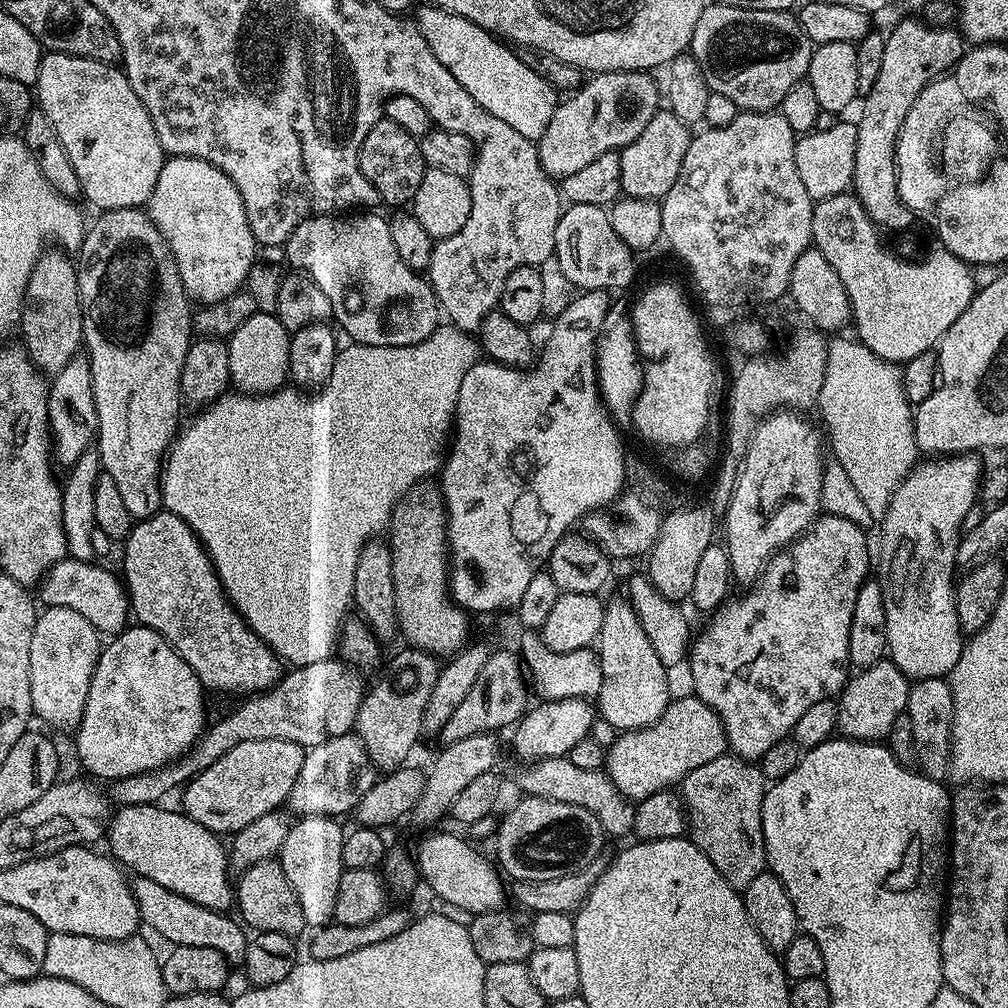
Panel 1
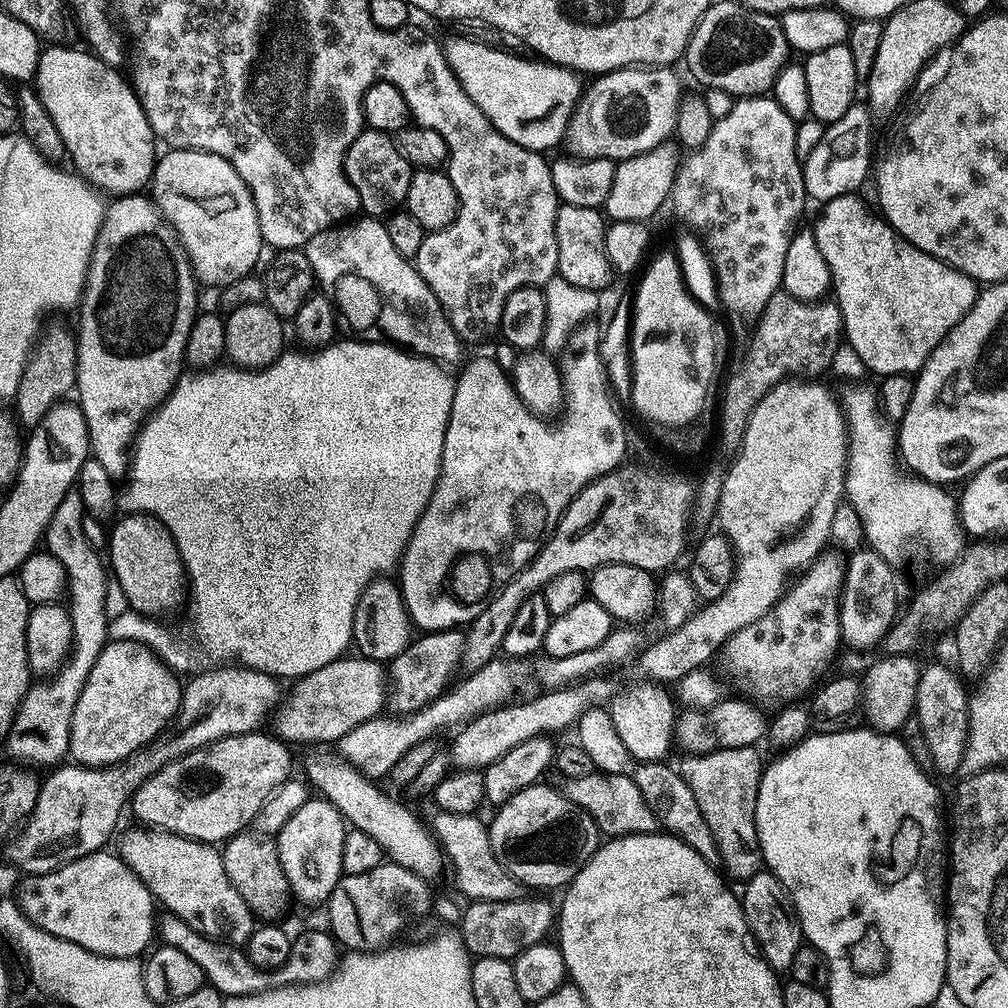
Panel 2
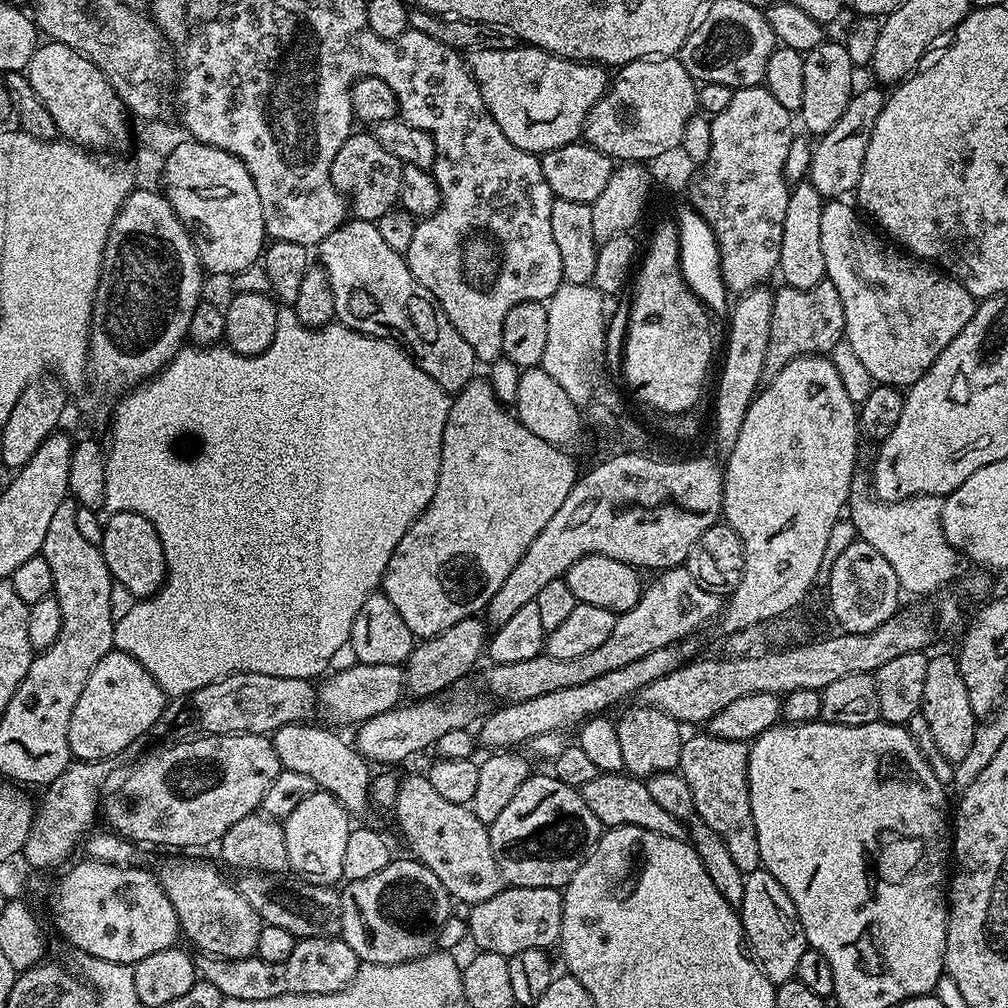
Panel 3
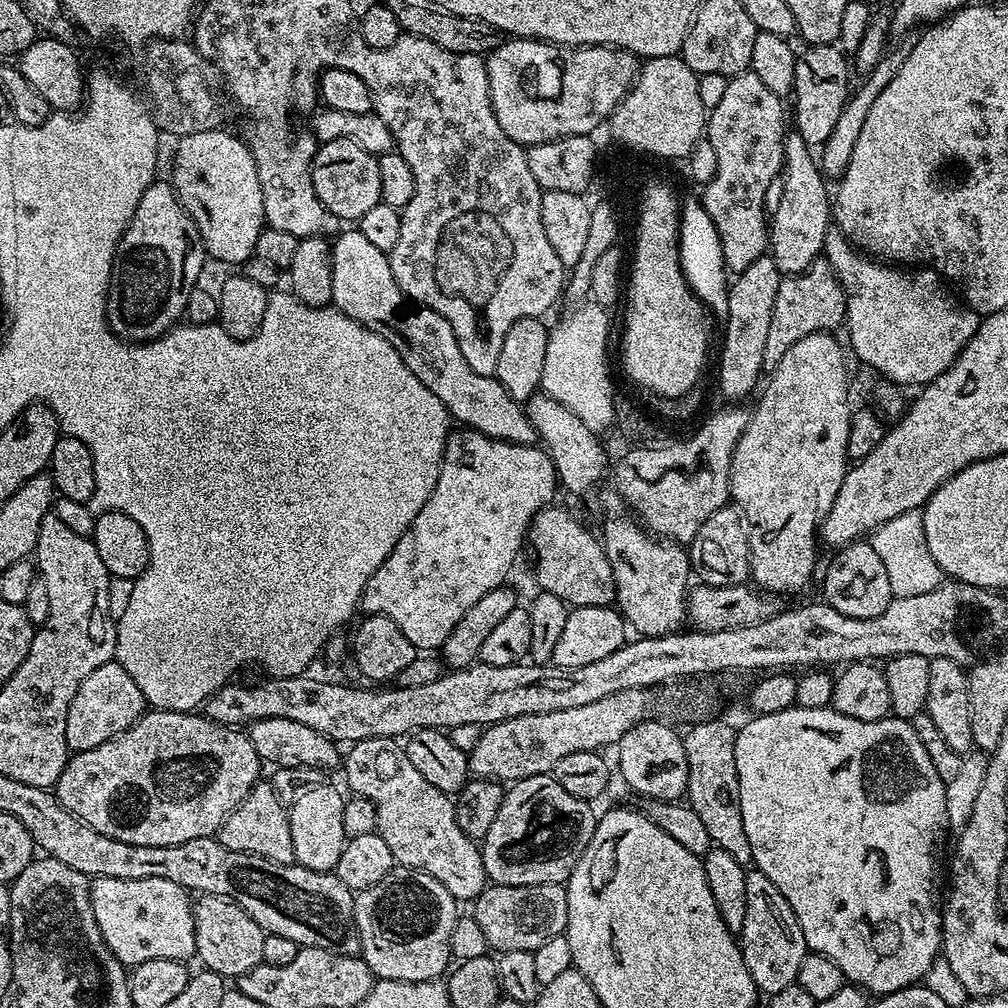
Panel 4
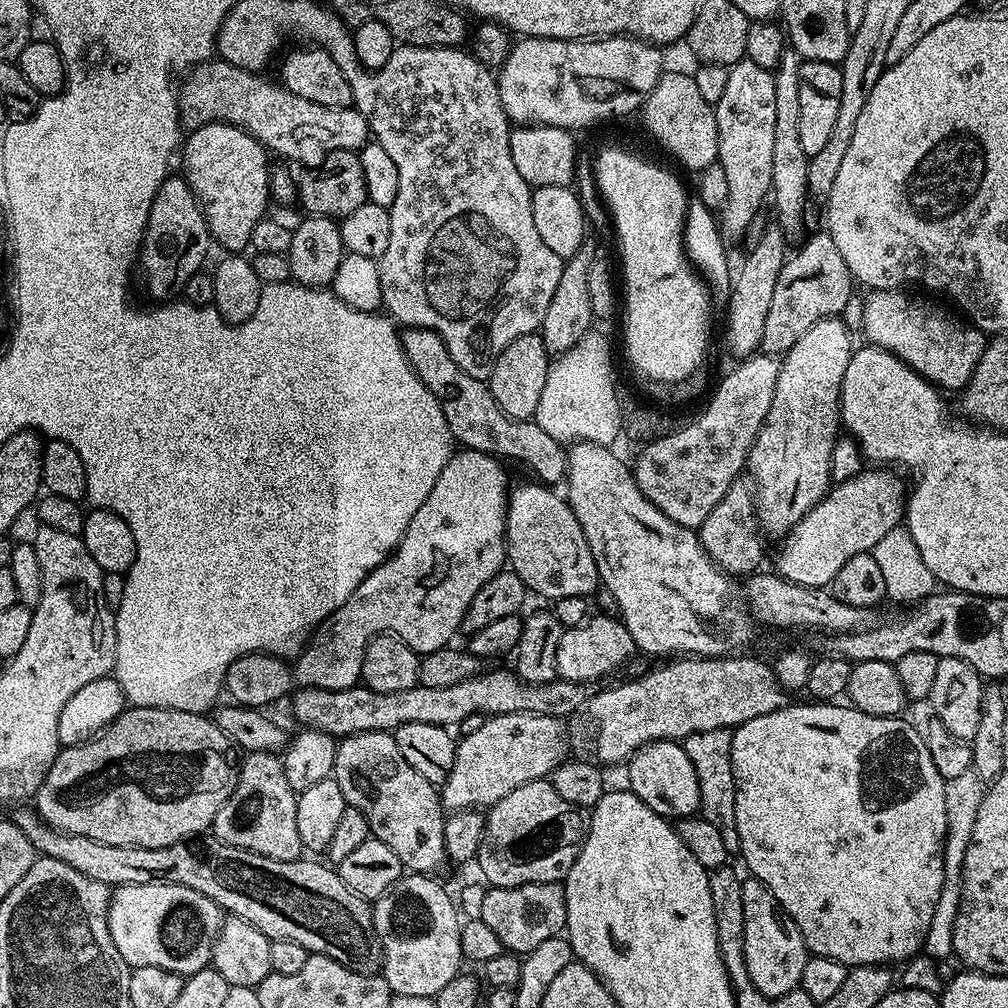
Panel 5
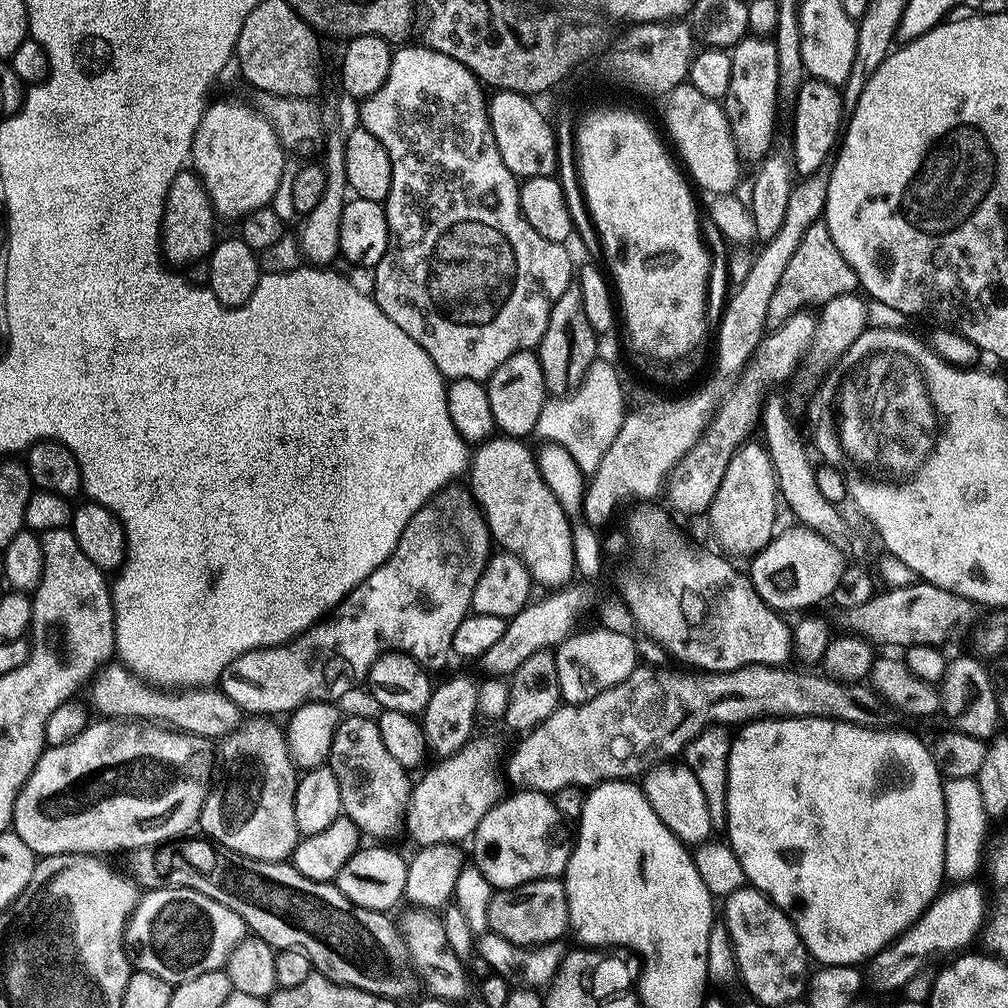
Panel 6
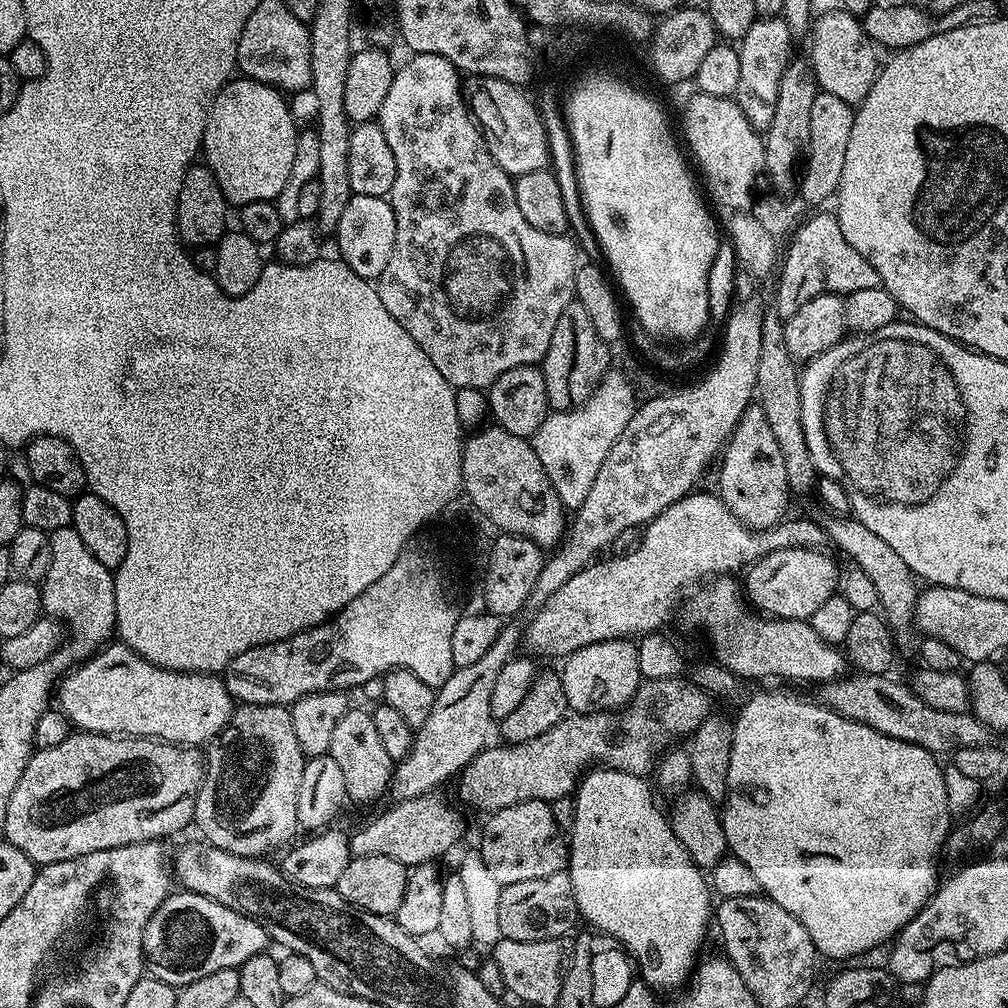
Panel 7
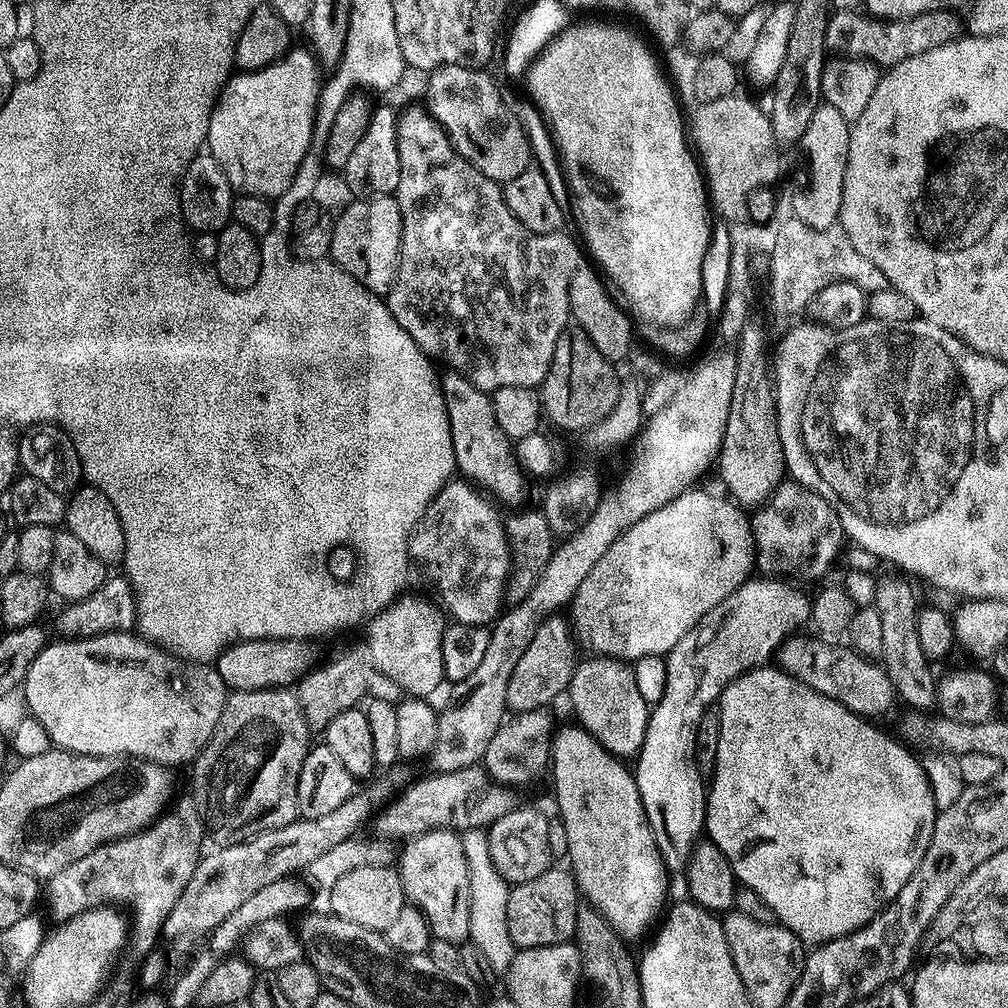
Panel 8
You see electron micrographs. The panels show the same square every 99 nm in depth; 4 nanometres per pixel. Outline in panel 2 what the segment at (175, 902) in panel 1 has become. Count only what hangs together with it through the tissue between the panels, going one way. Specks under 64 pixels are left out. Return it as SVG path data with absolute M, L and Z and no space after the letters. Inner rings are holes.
M164 914L164 917L159 917L158 920L158 936L160 936L165 945L169 948L177 948L183 953L190 954L201 966L204 971L207 983L213 988L220 991L221 996L227 998L230 996L248 996L250 993L262 992L266 988L274 988L282 984L305 984L315 983L317 980L323 980L325 976L336 966L338 962L338 955L336 956L336 948L338 949L338 941L331 931L323 930L319 932L318 929L312 928L309 932L300 932L294 936L292 940L292 949L288 955L288 960L276 969L274 972L266 972L263 968L256 968L248 961L248 953L243 947L237 946L231 942L221 942L216 938L209 938L199 928L184 920L181 916L173 914Z

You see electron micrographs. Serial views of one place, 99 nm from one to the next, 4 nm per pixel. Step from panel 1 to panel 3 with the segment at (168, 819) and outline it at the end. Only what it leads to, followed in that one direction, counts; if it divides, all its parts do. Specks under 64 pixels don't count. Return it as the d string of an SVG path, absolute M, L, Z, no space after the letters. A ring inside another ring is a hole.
M180 860L177 864L164 864L158 871L158 879L162 890L166 890L166 898L170 898L170 906L174 906L174 914L178 914L178 922L180 923L181 933L193 944L193 949L201 948L199 951L206 956L219 956L221 960L237 960L238 958L246 958L247 956L256 955L256 947L258 946L258 934L262 927L260 915L254 910L254 906L250 906L250 902L246 902L246 898L242 898L242 894L236 888L235 883L230 879L227 880L218 869L212 864L207 864L204 860Z

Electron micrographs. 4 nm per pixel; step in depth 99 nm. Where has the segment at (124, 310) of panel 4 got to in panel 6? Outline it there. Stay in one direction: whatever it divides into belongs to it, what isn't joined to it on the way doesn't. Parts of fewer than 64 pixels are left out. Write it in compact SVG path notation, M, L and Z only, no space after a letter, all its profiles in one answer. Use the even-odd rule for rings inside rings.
M182 170L170 182L170 190L164 203L164 222L160 225L160 251L169 265L195 264L211 253L214 247L212 240L212 220L214 213L204 184L195 171Z

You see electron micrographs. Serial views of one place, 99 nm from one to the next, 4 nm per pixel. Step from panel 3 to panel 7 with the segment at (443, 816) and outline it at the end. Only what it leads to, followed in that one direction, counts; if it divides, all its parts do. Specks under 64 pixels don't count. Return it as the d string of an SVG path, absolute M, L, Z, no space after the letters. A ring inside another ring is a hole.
M352 706L346 714L342 714L342 718L338 718L338 726L334 730L328 755L334 758L334 762L338 762L342 778L346 778L349 801L357 800L360 804L368 804L387 793L388 784L392 780L394 761L390 754L386 754L382 741L378 738L371 711L363 712L362 709Z

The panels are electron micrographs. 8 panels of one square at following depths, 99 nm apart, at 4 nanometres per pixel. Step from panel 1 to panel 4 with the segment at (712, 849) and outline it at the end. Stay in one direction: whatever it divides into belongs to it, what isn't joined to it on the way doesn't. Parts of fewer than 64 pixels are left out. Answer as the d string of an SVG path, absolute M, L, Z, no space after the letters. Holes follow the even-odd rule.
M720 719L704 720L700 724L691 725L683 733L684 753L688 763L686 800L698 813L698 818L702 818L706 830L710 830L713 845L727 850L738 863L748 866L752 864L752 851L750 838L746 838L746 826L742 826L738 766L734 766L737 729L731 728L726 721Z

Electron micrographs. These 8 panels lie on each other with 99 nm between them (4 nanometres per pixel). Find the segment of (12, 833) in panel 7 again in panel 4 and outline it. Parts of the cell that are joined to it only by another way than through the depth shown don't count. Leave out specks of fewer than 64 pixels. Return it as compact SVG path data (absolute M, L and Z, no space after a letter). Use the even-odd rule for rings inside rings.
M148 710L131 728L102 742L102 746L94 746L94 750L69 755L68 764L57 778L54 791L63 808L70 810L70 814L74 814L82 822L86 822L86 826L98 830L98 834L106 834L106 838L118 838L118 842L130 842L134 846L174 846L182 842L190 842L194 838L215 837L219 833L222 822L243 802L246 794L250 794L250 790L261 779L260 768L262 769L260 755L254 750L248 735L239 727L219 724L217 720L209 720L204 714Z

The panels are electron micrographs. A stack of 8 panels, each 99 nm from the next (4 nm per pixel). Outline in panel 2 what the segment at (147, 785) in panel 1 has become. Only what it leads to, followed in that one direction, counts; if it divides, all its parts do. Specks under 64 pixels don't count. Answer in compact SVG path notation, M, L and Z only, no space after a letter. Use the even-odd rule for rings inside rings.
M352 654L335 660L299 677L293 684L296 685L293 686L292 693L289 696L287 693L279 701L271 717L271 731L292 746L335 745L346 734L350 734L354 726L377 719L381 713L380 708L382 710L386 702L385 665L379 660L369 660L367 656Z

